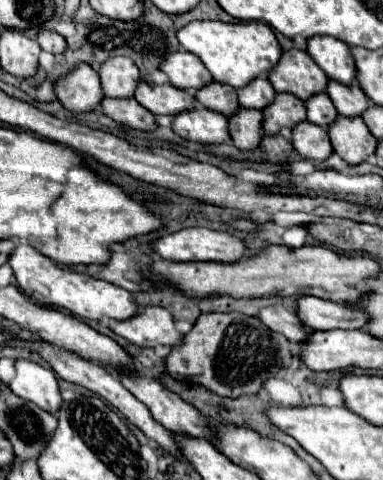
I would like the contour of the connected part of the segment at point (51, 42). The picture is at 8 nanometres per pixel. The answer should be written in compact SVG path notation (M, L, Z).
M40 28L36 40L38 40L40 48L46 50L46 52L62 54L62 52L66 50L66 40L64 40L58 32L52 32L52 30L46 30L46 28Z

